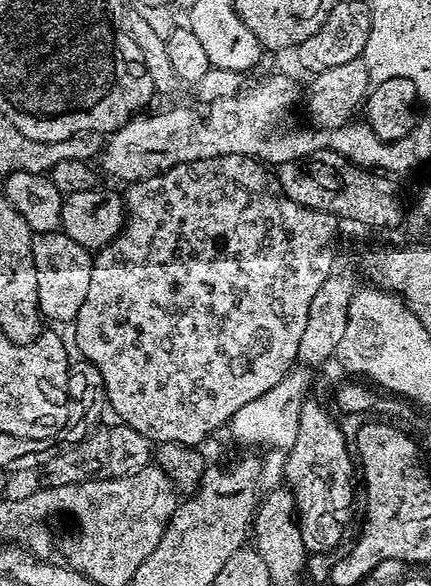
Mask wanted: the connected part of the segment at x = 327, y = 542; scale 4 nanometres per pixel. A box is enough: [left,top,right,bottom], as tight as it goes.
[284,400,354,554]

